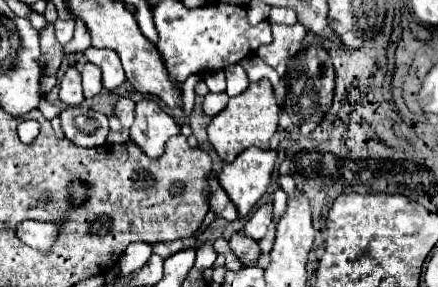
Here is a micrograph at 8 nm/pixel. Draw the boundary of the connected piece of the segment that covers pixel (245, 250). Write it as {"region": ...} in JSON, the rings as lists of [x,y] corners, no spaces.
{"region":[[[235,231],[229,239],[229,245],[231,245],[233,253],[241,259],[243,265],[255,265],[261,255],[259,243],[255,239],[249,239],[243,231]]]}

